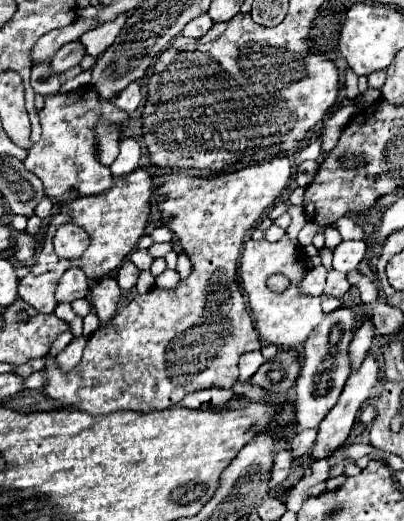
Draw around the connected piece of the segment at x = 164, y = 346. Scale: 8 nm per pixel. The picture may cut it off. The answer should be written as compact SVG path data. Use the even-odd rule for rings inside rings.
M274 157L270 161L248 165L244 169L228 171L222 175L190 177L184 175L182 169L174 169L154 177L154 181L162 181L162 185L156 187L156 207L162 213L162 223L178 237L180 247L190 257L192 273L180 281L180 287L172 295L160 291L158 287L154 287L150 293L136 295L120 313L114 315L108 327L100 327L92 333L92 337L88 337L82 363L74 371L60 373L54 357L48 357L44 367L48 371L44 393L90 415L104 415L120 409L138 413L172 409L192 391L210 387L232 389L238 381L240 355L248 351L260 351L262 347L252 315L236 281L236 263L242 253L246 233L288 187L292 167L294 163L290 157Z

